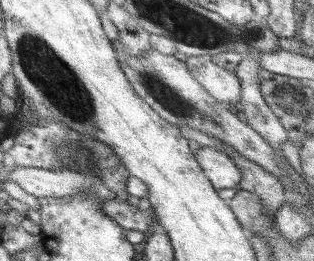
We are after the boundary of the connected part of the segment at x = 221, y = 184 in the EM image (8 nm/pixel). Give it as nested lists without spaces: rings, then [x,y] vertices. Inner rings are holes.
[[[200,147],[194,153],[194,157],[198,161],[198,167],[204,171],[204,177],[210,181],[210,185],[216,191],[232,189],[232,187],[236,187],[240,183],[242,171],[224,153],[208,149],[208,147]]]

